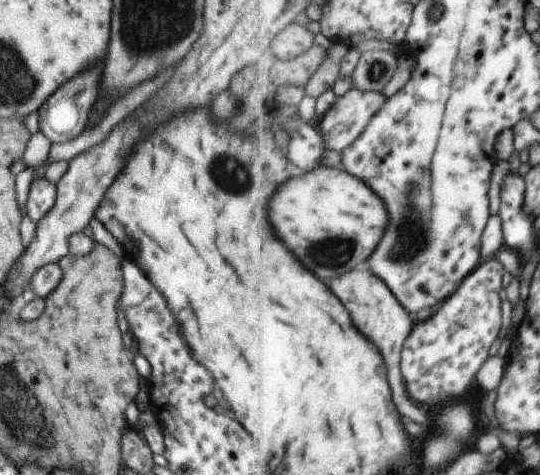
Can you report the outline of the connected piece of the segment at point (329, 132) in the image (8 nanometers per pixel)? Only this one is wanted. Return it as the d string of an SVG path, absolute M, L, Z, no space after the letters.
M352 88L332 105L321 122L326 146L343 151L366 132L370 122L380 114L390 98L382 92Z

